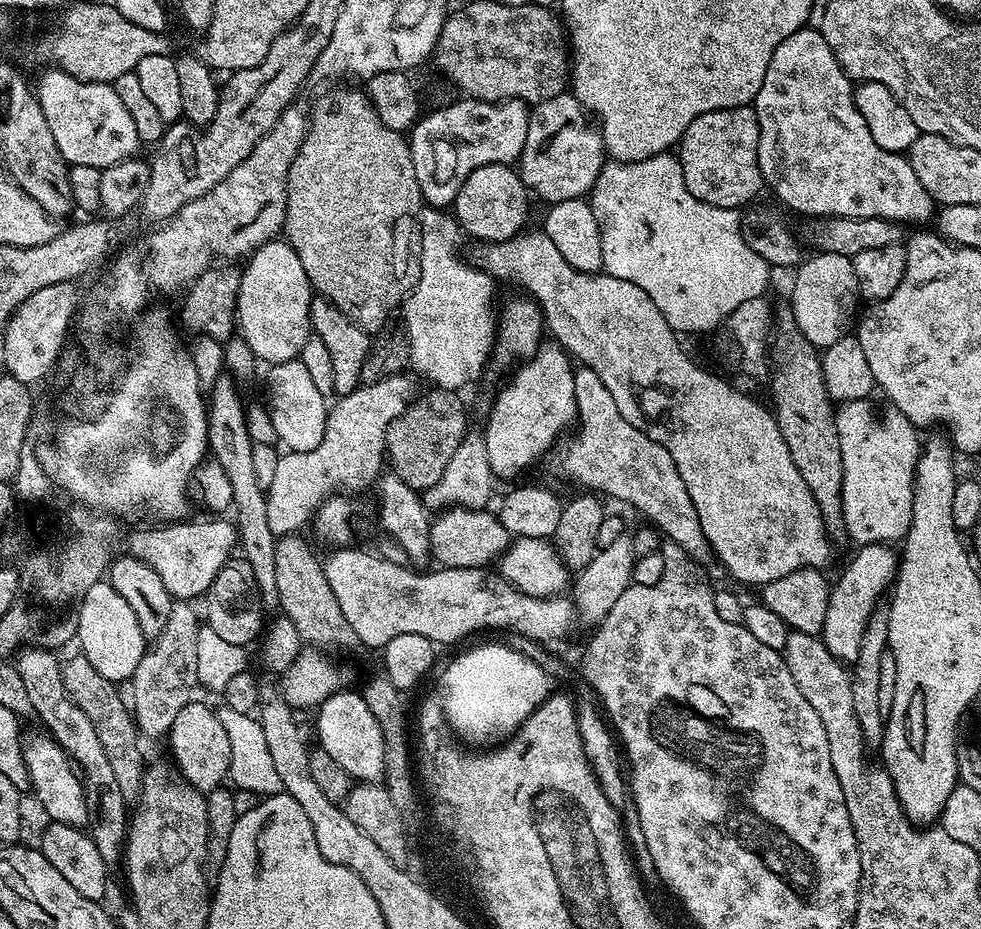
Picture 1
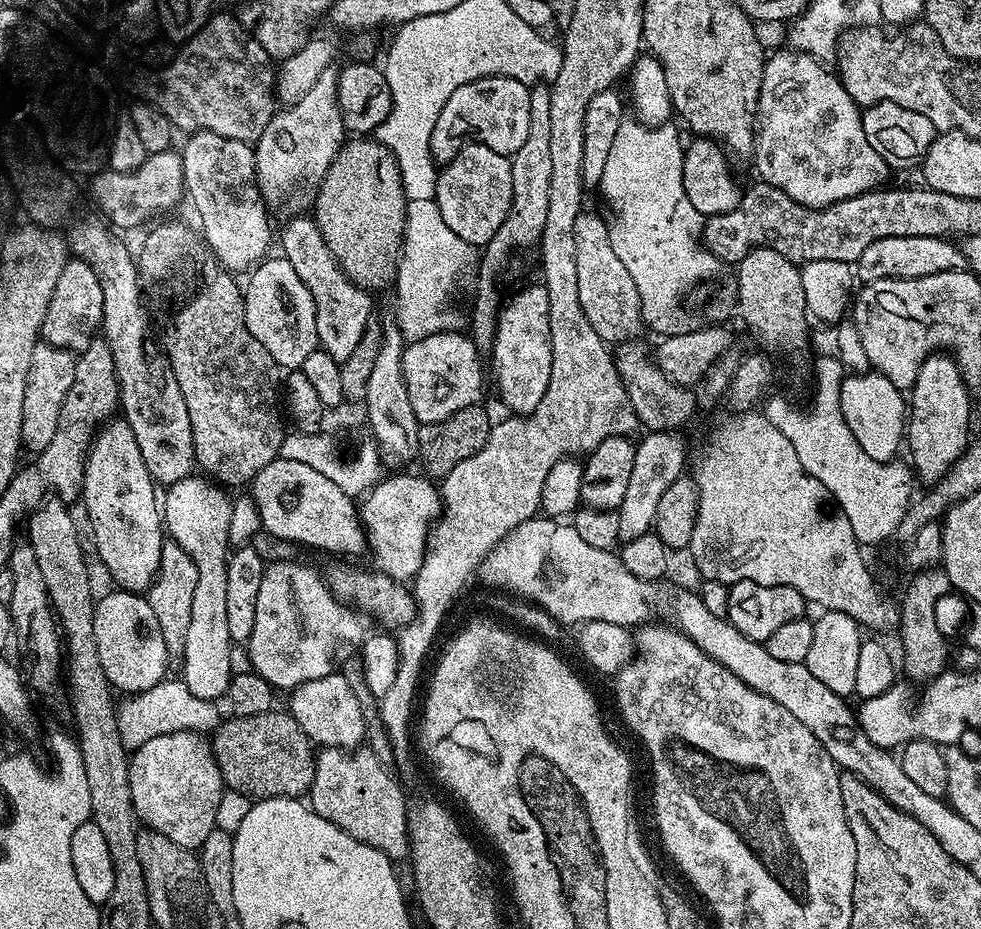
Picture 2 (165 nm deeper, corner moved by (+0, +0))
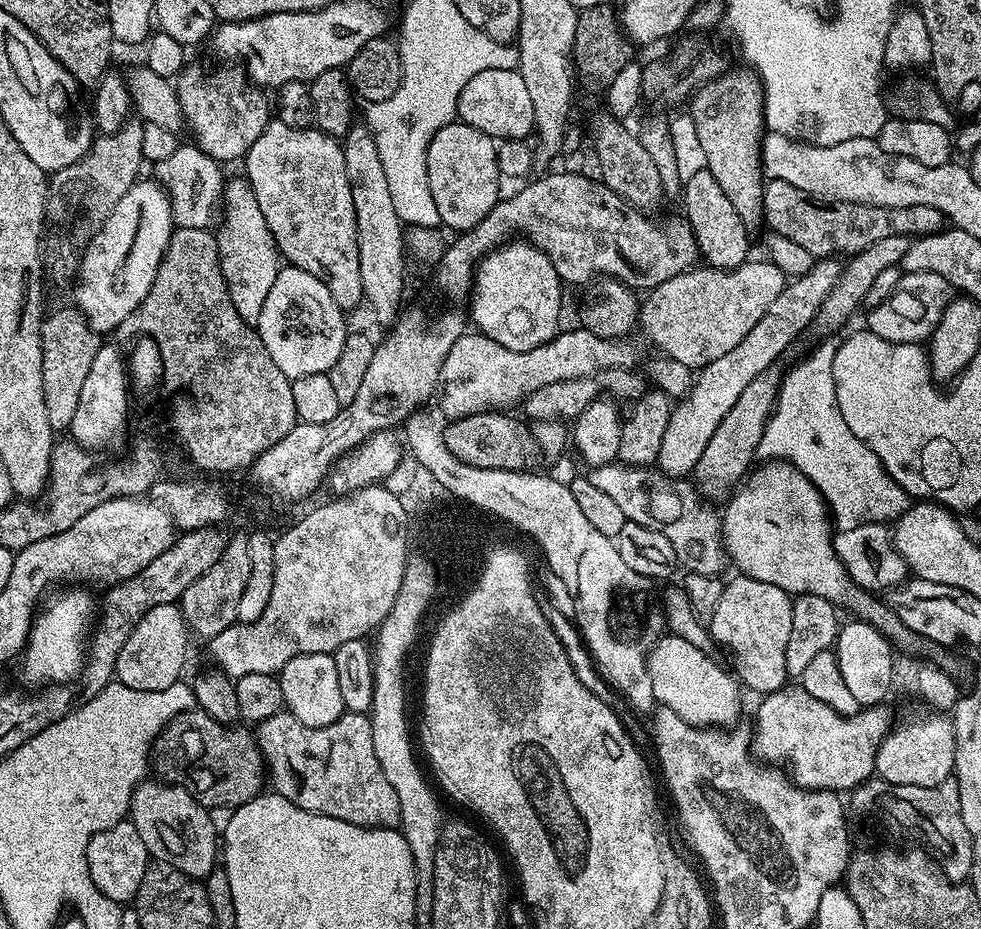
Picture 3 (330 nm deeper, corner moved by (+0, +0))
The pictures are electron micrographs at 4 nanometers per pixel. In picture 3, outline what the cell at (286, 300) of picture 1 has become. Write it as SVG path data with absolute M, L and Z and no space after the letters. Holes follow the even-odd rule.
M291 266L281 267L266 302L262 305L262 314L258 314L255 329L266 346L266 354L274 358L274 366L282 370L289 380L306 378L306 374L329 372L342 354L350 328L344 325L345 309L330 298L330 290L314 274Z

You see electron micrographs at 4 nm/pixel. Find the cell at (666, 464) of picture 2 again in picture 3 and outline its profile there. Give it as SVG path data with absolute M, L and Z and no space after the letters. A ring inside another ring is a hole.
M817 259L808 273L785 283L782 294L770 302L766 314L758 318L754 330L750 330L750 334L746 334L746 338L742 338L734 350L722 354L722 358L717 358L695 373L691 390L673 407L670 420L666 422L666 434L662 437L656 459L659 471L665 476L677 478L695 473L698 458L702 458L702 450L706 450L706 442L710 442L714 430L718 430L718 422L730 414L734 402L738 402L738 394L742 394L742 390L746 390L746 386L750 386L758 374L773 367L777 363L776 359L804 331L809 331L812 320L818 314L818 306L822 306L822 302L826 302L826 294L834 290L841 271L839 259Z

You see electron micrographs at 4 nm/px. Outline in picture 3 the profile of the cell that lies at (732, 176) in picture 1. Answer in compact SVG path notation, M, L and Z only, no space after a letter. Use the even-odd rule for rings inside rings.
M707 167L700 168L694 178L683 181L684 194L683 219L687 220L690 230L694 230L696 244L700 248L703 263L709 268L737 268L739 264L749 259L748 236L749 231L744 227L742 218L734 211L734 205L726 199L726 194L714 182L714 174L708 172Z

